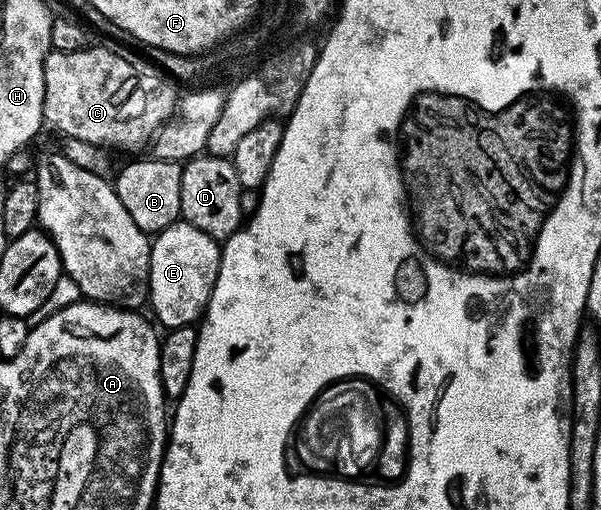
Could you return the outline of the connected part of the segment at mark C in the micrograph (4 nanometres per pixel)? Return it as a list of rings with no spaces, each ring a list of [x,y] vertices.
[[[86,46],[75,52],[51,50],[43,66],[43,86],[45,124],[62,132],[62,137],[78,139],[105,150],[141,148],[144,144],[146,147],[176,112],[179,99],[179,92],[173,89],[175,84],[172,79],[100,46]]]

